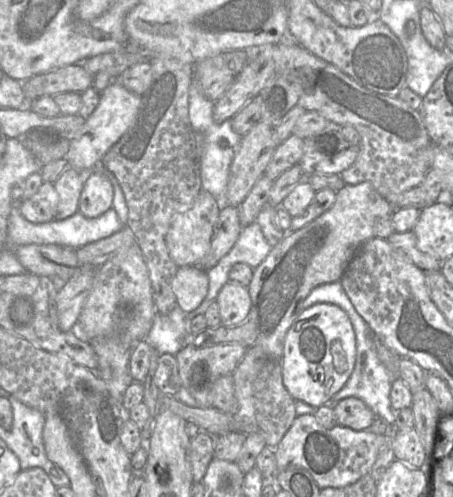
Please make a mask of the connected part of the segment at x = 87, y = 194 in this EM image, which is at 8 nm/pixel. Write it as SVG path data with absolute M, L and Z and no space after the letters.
M91 171L84 183L79 211L87 218L96 218L112 208L114 189L102 171Z

